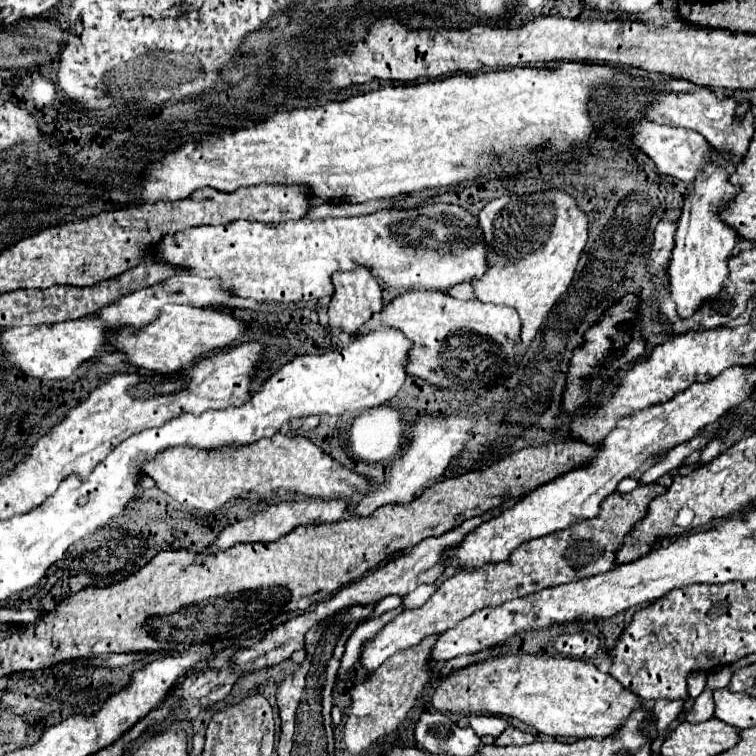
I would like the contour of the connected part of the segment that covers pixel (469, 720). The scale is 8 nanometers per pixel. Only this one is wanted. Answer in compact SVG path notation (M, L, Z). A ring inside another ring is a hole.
M470 715L470 717L463 717L458 725L460 727L467 727L470 725L474 729L476 735L492 735L498 737L502 735L508 727L512 727L512 723L504 717L496 717L496 715Z

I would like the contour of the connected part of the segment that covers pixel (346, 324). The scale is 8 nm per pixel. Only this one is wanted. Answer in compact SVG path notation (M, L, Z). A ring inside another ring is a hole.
M358 267L354 271L338 271L332 275L332 283L334 283L334 295L332 301L328 305L328 325L332 331L340 329L346 335L352 337L360 337L360 327L364 323L368 323L368 319L372 319L374 313L382 311L382 289L378 285L378 281L372 277L372 273L364 267Z

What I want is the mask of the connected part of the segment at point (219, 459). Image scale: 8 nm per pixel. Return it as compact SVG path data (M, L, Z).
M278 433L272 439L260 439L248 447L226 447L204 451L196 447L172 447L162 451L154 461L142 467L156 485L178 503L212 513L222 509L226 503L238 501L244 493L270 495L272 491L288 491L300 497L312 499L350 499L354 493L370 493L372 481L358 475L334 457L324 453L306 437L288 439Z

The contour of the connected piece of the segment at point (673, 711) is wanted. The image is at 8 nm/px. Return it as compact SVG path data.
M658 699L656 701L654 715L656 715L658 737L651 744L653 754L660 754L660 748L665 737L667 737L667 729L670 727L670 723L682 713L682 703L684 701L666 701L666 699Z

